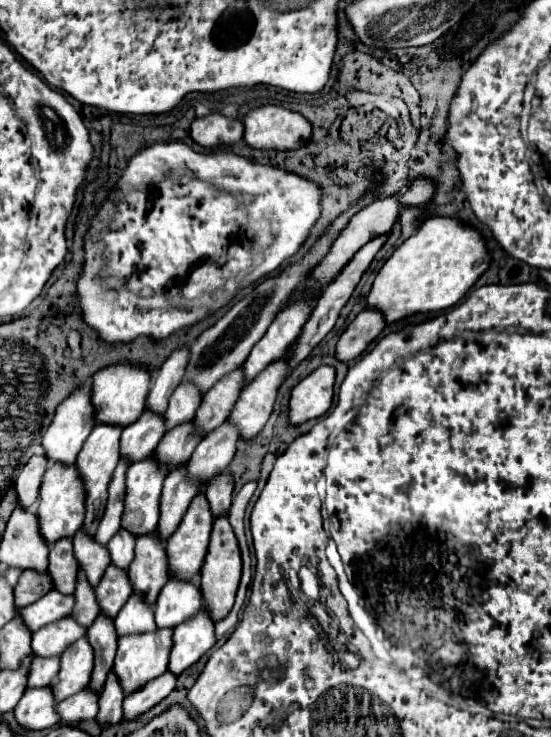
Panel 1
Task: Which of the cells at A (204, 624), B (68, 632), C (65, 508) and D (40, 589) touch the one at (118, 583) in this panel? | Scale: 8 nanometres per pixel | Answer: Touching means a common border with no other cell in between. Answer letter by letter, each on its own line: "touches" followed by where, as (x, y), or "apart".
A: apart
B: apart
C: apart
D: apart

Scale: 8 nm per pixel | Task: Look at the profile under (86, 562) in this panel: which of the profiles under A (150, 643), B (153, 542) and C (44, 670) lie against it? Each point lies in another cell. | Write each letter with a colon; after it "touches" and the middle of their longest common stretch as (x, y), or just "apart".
A: apart
B: apart
C: apart

